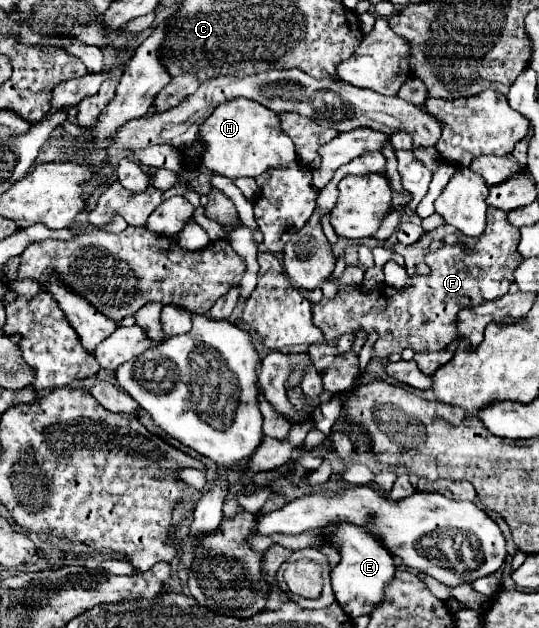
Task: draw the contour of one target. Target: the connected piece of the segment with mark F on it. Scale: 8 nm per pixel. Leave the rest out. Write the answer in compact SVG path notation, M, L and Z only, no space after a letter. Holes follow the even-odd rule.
M490 207L488 217L490 221L484 229L484 235L464 241L464 245L470 245L470 251L464 251L462 245L446 243L440 245L436 251L430 249L432 239L446 239L446 235L450 233L448 229L458 233L450 225L442 225L432 233L426 233L422 241L414 245L398 243L394 251L404 257L406 271L412 277L412 287L394 289L390 285L378 285L370 293L362 293L360 287L344 287L336 293L336 297L322 297L322 301L312 307L314 325L322 331L324 345L312 345L308 349L308 355L318 375L322 377L322 385L326 391L340 393L358 385L358 357L350 351L342 359L342 355L336 353L336 343L344 333L354 333L358 329L364 329L366 333L378 331L378 341L374 343L378 357L400 353L406 347L416 353L442 351L458 335L456 317L460 309L482 305L508 293L508 287L514 281L514 269L522 263L522 255L518 255L516 251L520 231L518 227L508 223L504 211ZM422 261L432 269L428 277L418 277L414 273L414 267Z

